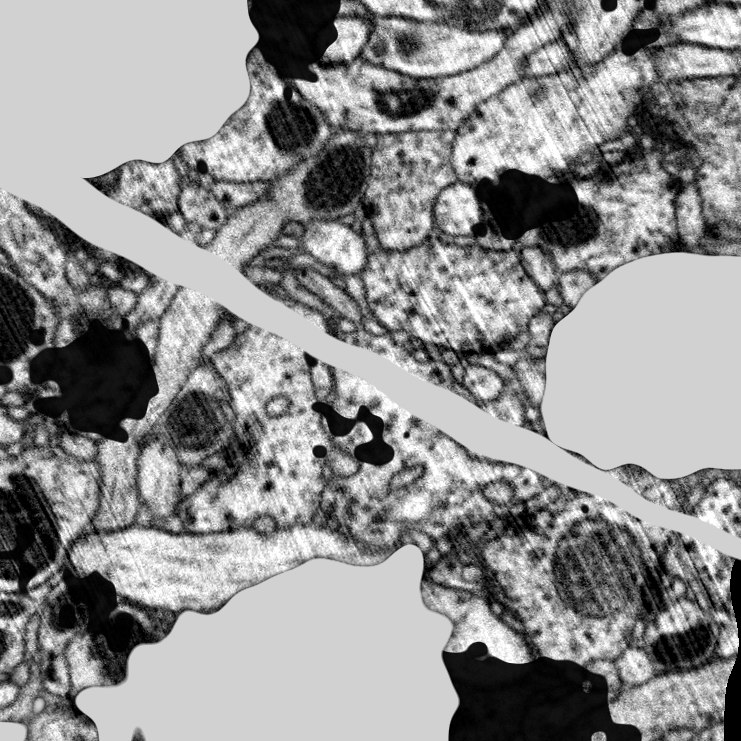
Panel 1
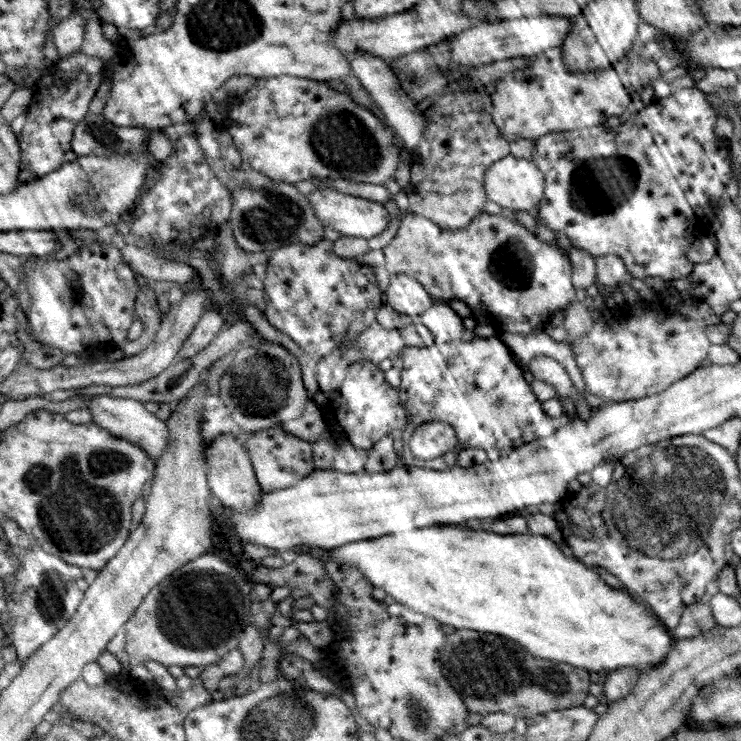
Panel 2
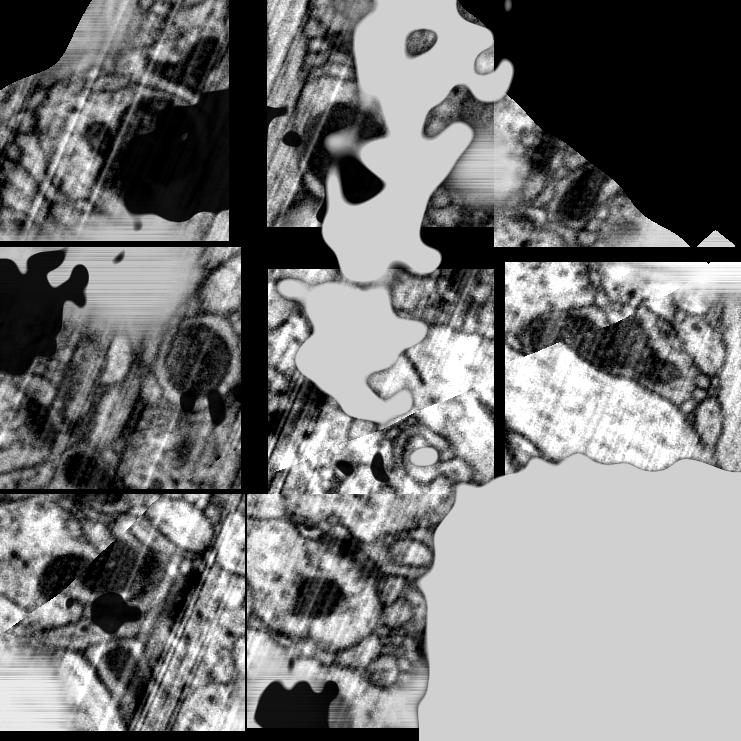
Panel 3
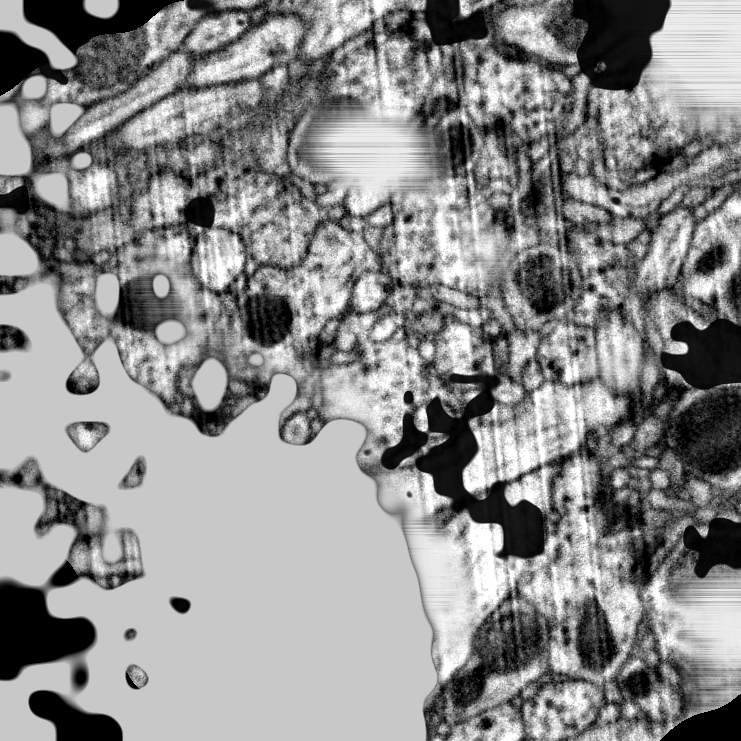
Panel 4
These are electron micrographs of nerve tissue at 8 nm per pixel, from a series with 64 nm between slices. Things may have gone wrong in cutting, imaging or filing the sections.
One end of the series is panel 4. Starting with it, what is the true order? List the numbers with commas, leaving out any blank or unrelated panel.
4, 2, 3, 1

